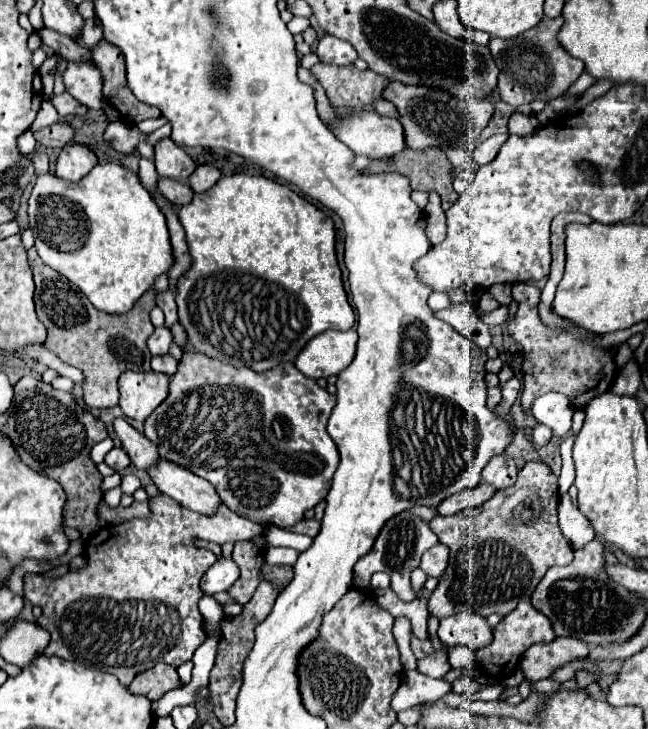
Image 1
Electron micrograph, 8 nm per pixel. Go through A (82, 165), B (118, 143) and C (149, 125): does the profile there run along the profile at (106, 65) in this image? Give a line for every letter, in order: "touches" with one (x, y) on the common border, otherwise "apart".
A: apart
B: touches (128, 120)
C: touches (148, 117)

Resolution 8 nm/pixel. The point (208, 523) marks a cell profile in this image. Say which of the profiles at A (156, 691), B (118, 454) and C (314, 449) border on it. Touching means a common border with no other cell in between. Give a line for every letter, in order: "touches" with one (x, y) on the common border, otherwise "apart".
A: touches (152, 667)
B: apart
C: touches (243, 515)

